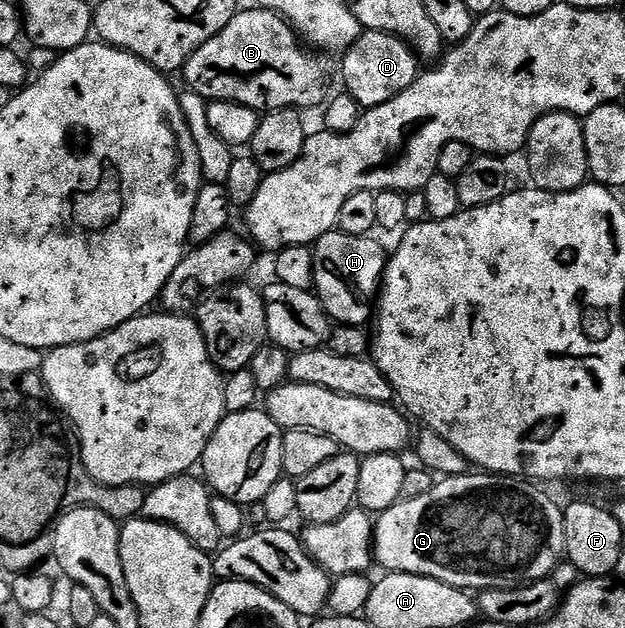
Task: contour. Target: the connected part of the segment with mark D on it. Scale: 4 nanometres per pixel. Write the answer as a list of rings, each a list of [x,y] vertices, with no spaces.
[[[362,30],[361,35],[344,52],[341,63],[341,79],[345,82],[344,90],[363,109],[378,107],[391,101],[403,89],[412,87],[419,74],[419,60],[412,47],[396,35],[382,31]]]

